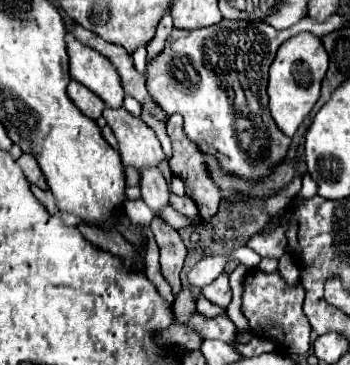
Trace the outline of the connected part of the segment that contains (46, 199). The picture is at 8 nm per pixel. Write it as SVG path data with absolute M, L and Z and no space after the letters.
M31 184L31 191L34 196L46 207L50 215L59 214L54 196L50 190L42 190L34 184Z

